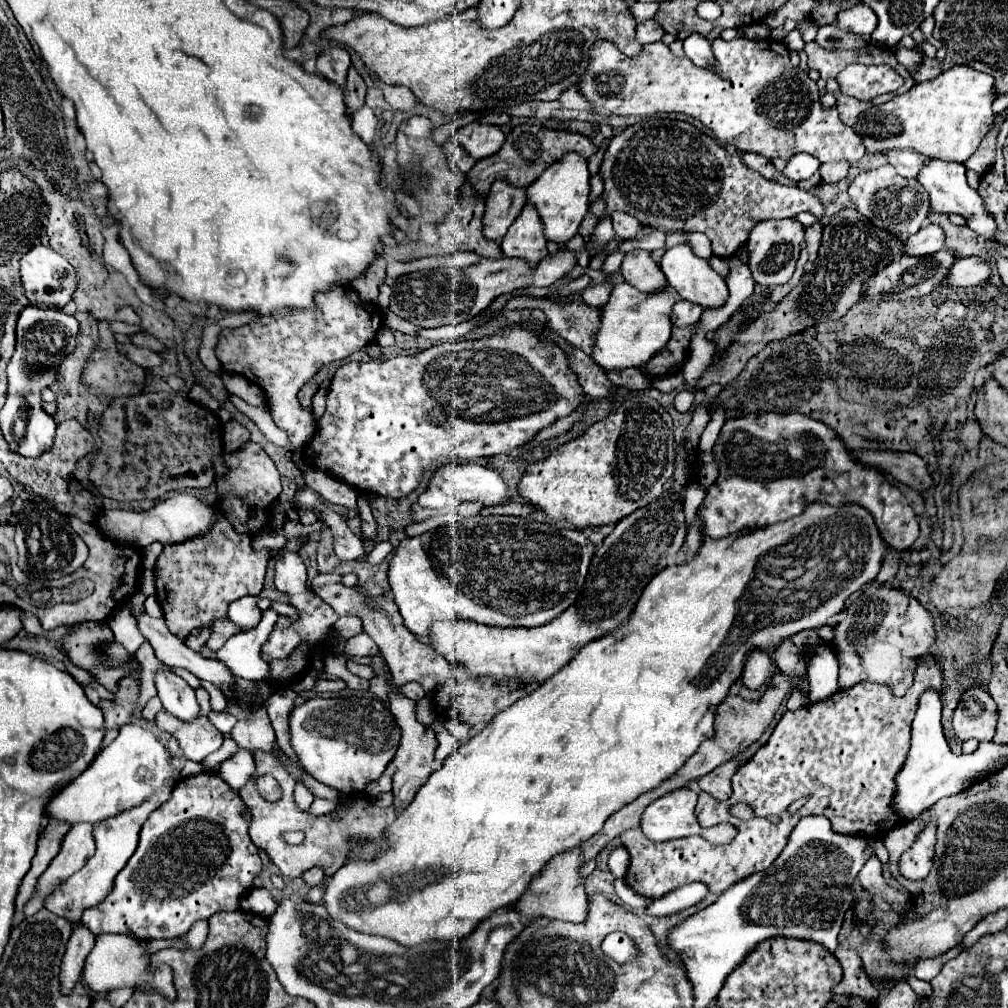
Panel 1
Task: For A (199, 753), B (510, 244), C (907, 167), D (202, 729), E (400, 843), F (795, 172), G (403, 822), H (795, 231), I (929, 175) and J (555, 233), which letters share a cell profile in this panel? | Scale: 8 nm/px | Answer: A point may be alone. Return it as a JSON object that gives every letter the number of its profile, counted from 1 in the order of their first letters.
{"A":1,"B":2,"C":3,"D":1,"E":4,"F":5,"G":4,"H":6,"I":7,"J":8}

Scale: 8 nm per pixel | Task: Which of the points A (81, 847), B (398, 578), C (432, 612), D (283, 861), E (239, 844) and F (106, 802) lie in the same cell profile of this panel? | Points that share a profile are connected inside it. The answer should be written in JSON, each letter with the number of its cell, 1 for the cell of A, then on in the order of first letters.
{"A":1,"B":2,"C":2,"D":3,"E":4,"F":5}

